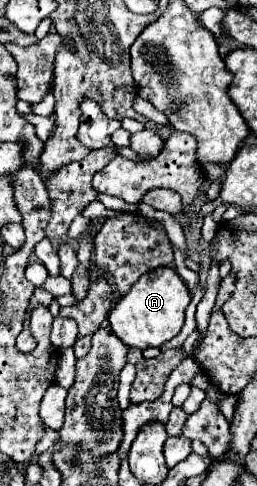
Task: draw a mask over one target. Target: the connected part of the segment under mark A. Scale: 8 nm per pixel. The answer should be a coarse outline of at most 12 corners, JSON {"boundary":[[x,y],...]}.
{"boundary":[[169,266],[143,274],[109,314],[127,346],[175,338],[191,302]]}

